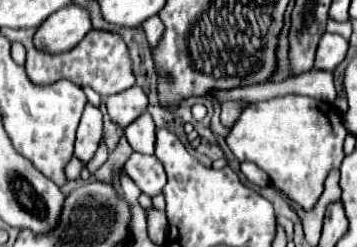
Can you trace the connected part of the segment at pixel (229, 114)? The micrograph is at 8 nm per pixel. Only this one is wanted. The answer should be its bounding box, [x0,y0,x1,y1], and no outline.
[221,102,243,126]

